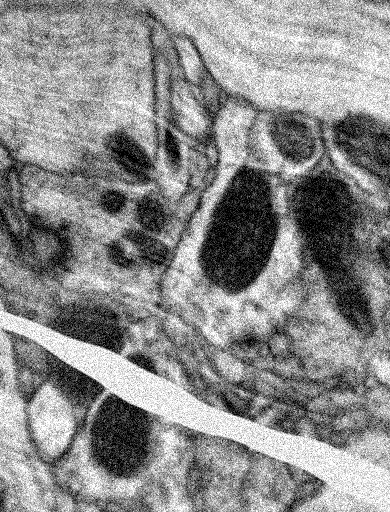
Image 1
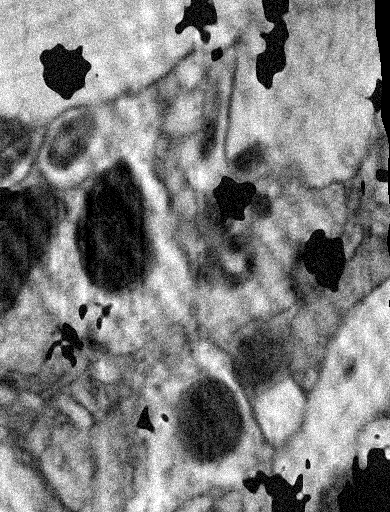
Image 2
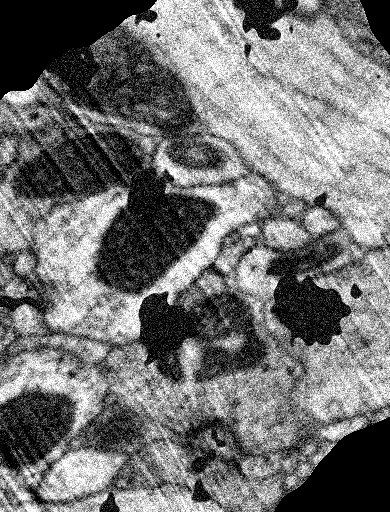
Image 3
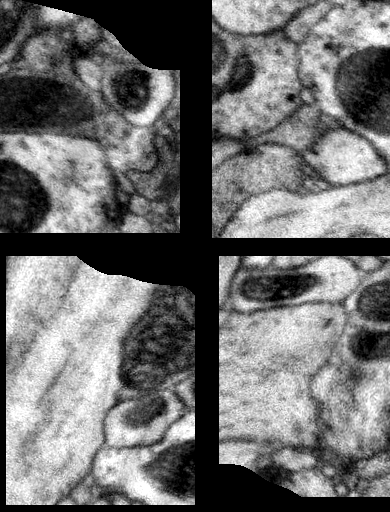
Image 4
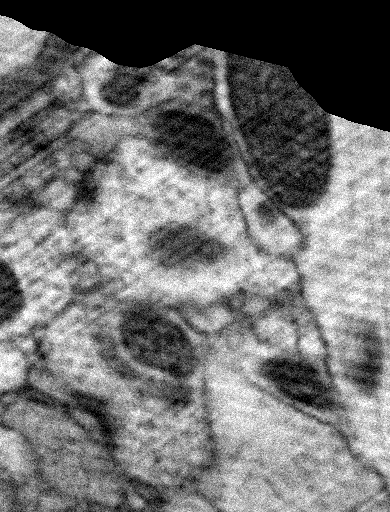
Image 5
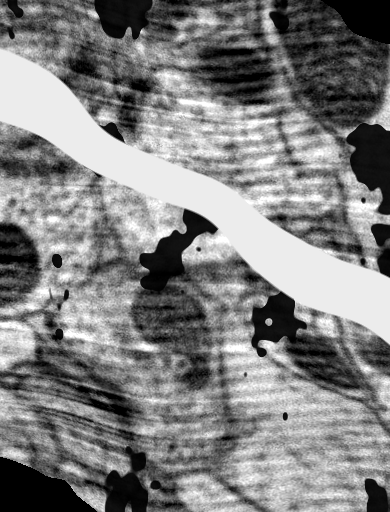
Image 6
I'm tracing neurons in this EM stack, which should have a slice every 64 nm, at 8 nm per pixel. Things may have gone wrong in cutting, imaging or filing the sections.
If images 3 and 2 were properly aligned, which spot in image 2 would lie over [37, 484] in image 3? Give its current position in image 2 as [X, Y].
[263, 437]

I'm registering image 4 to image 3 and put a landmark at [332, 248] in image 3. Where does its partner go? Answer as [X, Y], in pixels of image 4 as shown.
[254, 290]

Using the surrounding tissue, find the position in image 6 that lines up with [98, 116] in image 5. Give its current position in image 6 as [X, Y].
[137, 44]

